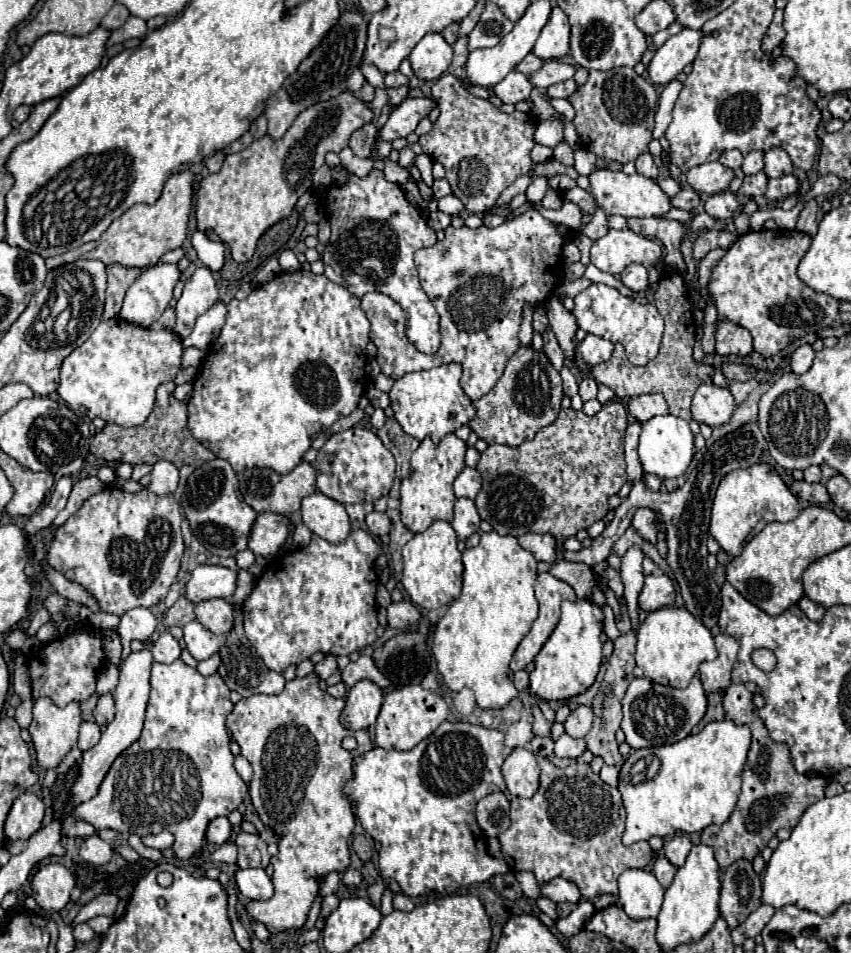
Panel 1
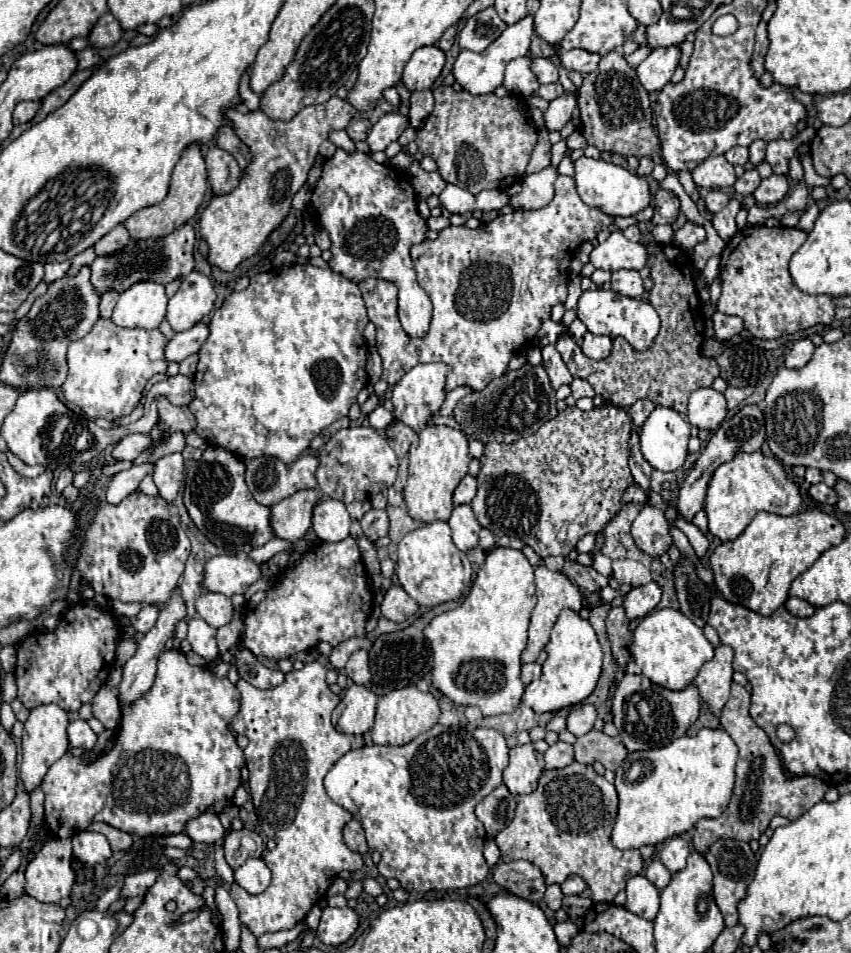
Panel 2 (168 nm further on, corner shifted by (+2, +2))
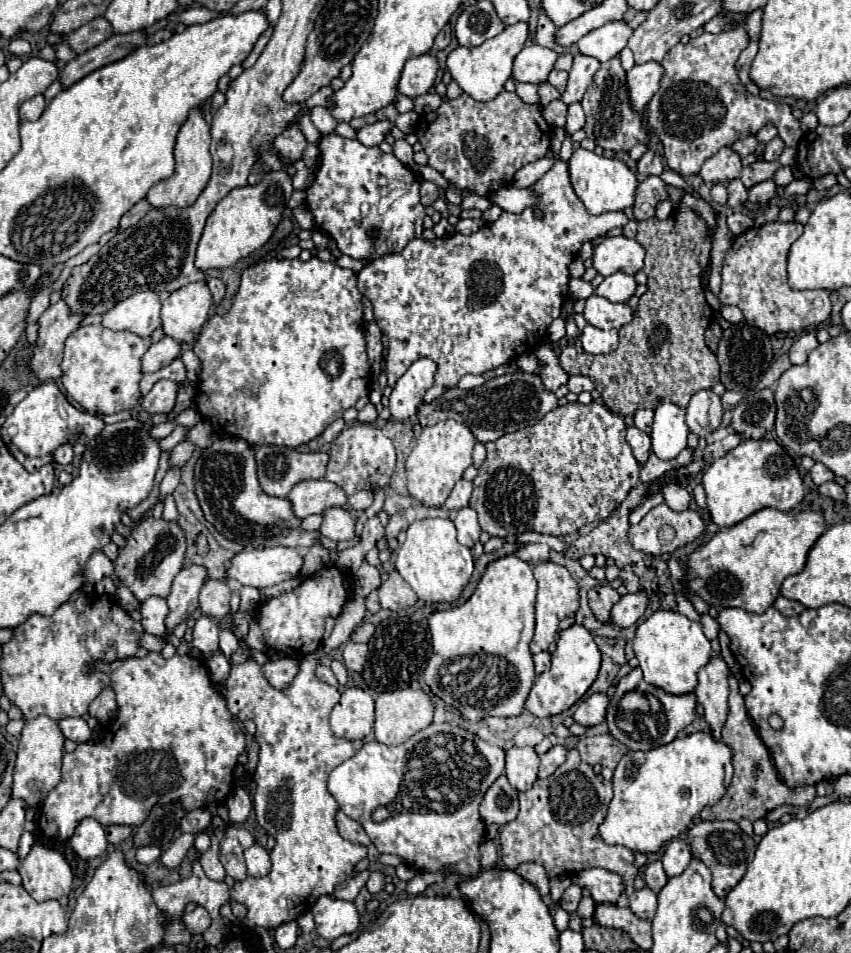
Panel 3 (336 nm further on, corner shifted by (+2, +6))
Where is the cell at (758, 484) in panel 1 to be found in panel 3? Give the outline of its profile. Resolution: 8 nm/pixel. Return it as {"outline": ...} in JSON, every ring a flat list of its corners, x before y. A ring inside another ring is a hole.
{"outline":[[745,438,725,456,715,458,705,470,701,484,707,492,707,508,717,526,733,526,757,510,775,508,781,512,795,510,805,496,803,480,793,458,775,440]]}

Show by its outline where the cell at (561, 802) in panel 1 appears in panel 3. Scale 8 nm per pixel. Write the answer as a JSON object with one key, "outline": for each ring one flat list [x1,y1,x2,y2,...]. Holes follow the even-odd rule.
{"outline":[[577,748,567,750,567,760,555,770,553,776,545,780,537,780,529,790,519,792,519,814,513,822,507,822,501,828,501,860,507,868,517,868,523,862,535,862,541,864,549,878,563,876,563,874,575,874,587,868,605,868,611,872,619,872,625,880,627,894,633,892,633,880,637,876,637,868,633,866,633,852,625,846,607,846,601,836,597,834,599,824,603,822,607,814,607,804,613,798,613,786,611,782,605,782,603,776,595,774,593,768,585,762,581,762]]}

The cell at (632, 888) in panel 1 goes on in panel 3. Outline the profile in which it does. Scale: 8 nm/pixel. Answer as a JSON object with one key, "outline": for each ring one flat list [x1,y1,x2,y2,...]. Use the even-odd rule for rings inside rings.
{"outline":[[647,886,641,888,641,890,635,890,629,900,631,900,631,906,629,908,631,908,631,912,637,918,651,920,655,916,655,910,657,910,657,894,653,890,649,890]]}

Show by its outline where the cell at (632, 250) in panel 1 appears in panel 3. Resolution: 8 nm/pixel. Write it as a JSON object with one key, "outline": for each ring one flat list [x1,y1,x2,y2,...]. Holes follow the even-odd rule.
{"outline":[[625,236,607,238,601,242,593,252,593,268,603,274,611,276,615,272,625,272,635,276,643,268,645,250,639,242,629,240]]}

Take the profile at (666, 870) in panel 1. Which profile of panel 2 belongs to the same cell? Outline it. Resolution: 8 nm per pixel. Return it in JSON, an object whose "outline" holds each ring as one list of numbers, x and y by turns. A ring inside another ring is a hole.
{"outline":[[653,858,653,860,651,860,651,864,649,864,647,870,645,870,645,876,647,876,649,882,653,882,659,890,663,890,663,888,669,884,669,880,671,880,671,872,663,866,663,862,661,862,659,858]]}

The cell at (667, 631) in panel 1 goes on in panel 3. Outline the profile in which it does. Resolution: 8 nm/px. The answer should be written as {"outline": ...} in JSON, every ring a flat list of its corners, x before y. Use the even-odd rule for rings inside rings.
{"outline":[[659,610,639,624,633,650,645,682,675,696,693,692,697,686,697,672,711,660,711,644,703,634,701,624,689,620,677,610]]}

